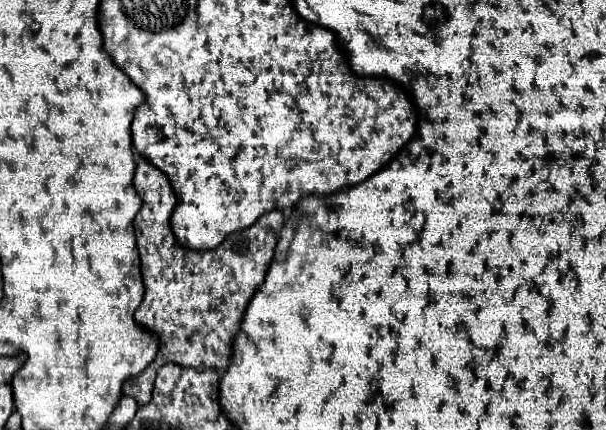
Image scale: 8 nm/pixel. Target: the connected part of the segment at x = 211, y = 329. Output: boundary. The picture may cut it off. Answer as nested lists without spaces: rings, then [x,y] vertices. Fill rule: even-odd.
[[[139,157],[133,185],[143,201],[135,217],[135,237],[145,281],[145,299],[139,305],[135,319],[161,337],[159,353],[153,363],[135,379],[131,377],[123,389],[143,405],[151,399],[155,373],[165,363],[195,369],[215,367],[219,371],[225,371],[231,365],[233,341],[241,329],[241,319],[249,301],[265,281],[285,217],[283,211],[275,209],[265,213],[263,221],[257,221],[253,227],[234,232],[219,247],[197,251],[181,245],[171,229],[171,215],[175,211],[177,197],[167,175],[163,175],[163,171],[145,157]]]

